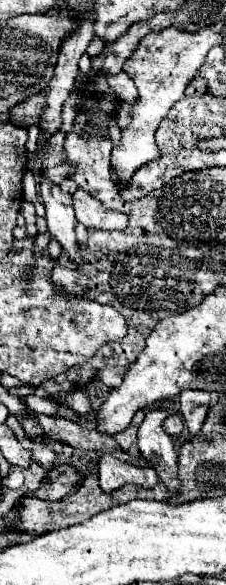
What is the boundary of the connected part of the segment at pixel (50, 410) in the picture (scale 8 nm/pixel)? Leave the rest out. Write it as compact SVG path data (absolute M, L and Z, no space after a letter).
M25 396L21 398L25 402L25 410L29 412L35 412L35 414L57 414L57 416L63 416L63 418L69 418L69 420L77 420L75 418L75 412L69 410L69 408L63 408L59 406L55 400L49 400L49 398L41 398L41 396Z

